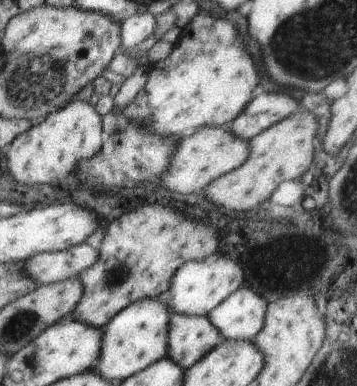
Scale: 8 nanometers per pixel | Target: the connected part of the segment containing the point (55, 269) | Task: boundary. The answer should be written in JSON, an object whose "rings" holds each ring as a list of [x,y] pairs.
{"rings":[[[84,242],[64,251],[41,253],[29,260],[22,262],[23,270],[27,276],[33,277],[37,285],[61,282],[70,278],[78,278],[79,275],[98,261],[99,249]]]}

